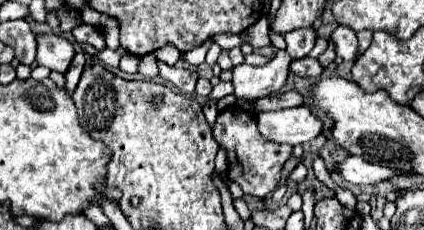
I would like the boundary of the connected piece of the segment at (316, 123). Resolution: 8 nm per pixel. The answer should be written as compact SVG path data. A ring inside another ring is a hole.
M307 105L259 113L257 121L263 137L289 145L307 143L323 131L323 121Z

